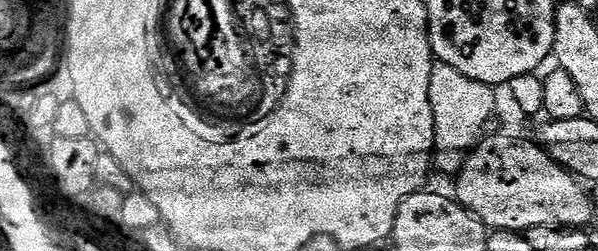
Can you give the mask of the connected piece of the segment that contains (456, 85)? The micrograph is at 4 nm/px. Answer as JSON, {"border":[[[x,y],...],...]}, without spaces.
{"border":[[[437,61],[433,63],[430,76],[430,104],[435,122],[435,169],[438,168],[449,176],[459,173],[463,166],[463,156],[477,145],[484,124],[496,108],[496,94],[497,91],[493,87],[470,80],[449,65]]]}

